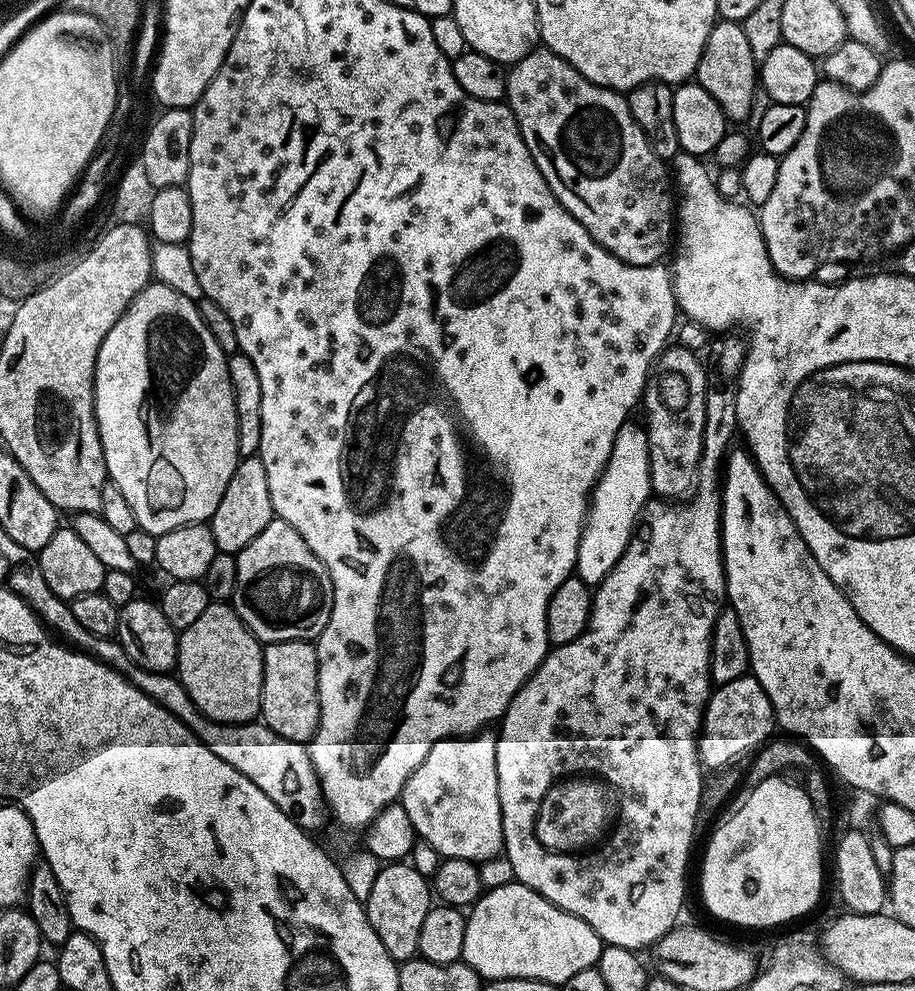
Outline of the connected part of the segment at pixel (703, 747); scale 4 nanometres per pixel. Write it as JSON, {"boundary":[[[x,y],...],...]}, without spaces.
{"boundary":[[[749,674],[734,678],[734,682],[719,685],[704,705],[704,721],[700,723],[698,737],[701,765],[708,770],[729,767],[736,762],[732,760],[746,755],[751,748],[759,749],[773,735],[772,728],[774,729],[772,703],[755,676]]]}

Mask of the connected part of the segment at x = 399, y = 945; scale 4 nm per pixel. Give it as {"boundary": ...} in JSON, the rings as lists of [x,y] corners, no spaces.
{"boundary":[[[388,862],[381,867],[378,878],[374,878],[374,887],[370,890],[366,907],[370,926],[374,926],[374,934],[378,934],[382,946],[386,946],[386,954],[390,954],[392,960],[403,962],[417,955],[422,921],[433,906],[434,893],[429,877],[418,874],[411,863]]]}

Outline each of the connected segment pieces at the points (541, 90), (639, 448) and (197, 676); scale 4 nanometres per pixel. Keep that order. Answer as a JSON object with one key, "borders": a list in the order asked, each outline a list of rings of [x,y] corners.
{"borders":[[[[543,46],[537,47],[530,54],[526,54],[526,58],[522,58],[517,64],[511,65],[507,69],[506,79],[508,81],[506,103],[512,109],[514,118],[518,122],[520,133],[526,142],[526,150],[530,150],[530,154],[542,174],[542,178],[546,178],[550,190],[556,195],[560,205],[607,252],[614,254],[622,262],[633,264],[634,266],[650,266],[651,264],[661,263],[665,259],[663,256],[667,252],[669,255],[670,245],[674,240],[674,188],[670,183],[670,172],[666,167],[665,161],[660,160],[658,154],[654,154],[654,150],[650,150],[650,142],[646,142],[646,134],[642,134],[638,122],[634,122],[634,118],[630,114],[630,106],[627,99],[617,92],[615,88],[603,88],[601,84],[595,84],[593,80],[587,80],[579,70],[574,66],[570,66],[570,62],[563,60],[558,54],[549,52]]],[[[625,422],[612,443],[612,453],[600,479],[596,481],[588,501],[588,515],[578,542],[575,575],[589,586],[601,584],[610,570],[622,558],[632,540],[640,513],[653,495],[650,482],[650,446],[648,433],[633,422]]],[[[212,602],[194,624],[179,633],[176,645],[176,666],[185,690],[204,715],[223,724],[247,724],[255,721],[260,714],[262,674],[264,673],[264,649],[228,602]]]]}

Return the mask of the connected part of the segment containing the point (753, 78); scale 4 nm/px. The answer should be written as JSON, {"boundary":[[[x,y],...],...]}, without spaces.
{"boundary":[[[720,20],[710,30],[710,38],[706,38],[706,46],[702,50],[702,58],[696,67],[695,83],[701,84],[718,102],[729,121],[744,120],[752,112],[752,99],[758,96],[758,62],[750,52],[746,42],[743,23],[734,20]]]}

